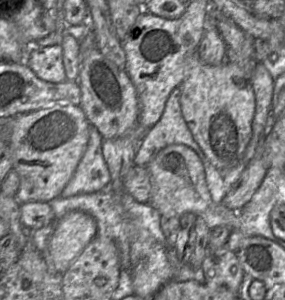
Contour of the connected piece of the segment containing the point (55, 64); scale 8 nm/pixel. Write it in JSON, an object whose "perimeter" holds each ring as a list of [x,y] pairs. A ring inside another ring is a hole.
{"perimeter":[[[61,45],[32,46],[27,51],[26,65],[43,81],[56,84],[67,80]]]}

